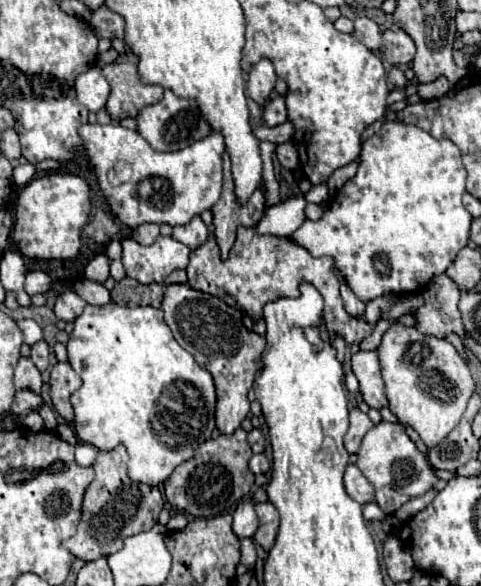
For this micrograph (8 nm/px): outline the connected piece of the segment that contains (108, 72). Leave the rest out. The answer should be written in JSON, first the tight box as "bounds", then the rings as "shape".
{"bounds":[102,50,162,120],"shape":[[[130,50],[120,54],[112,64],[106,64],[102,72],[110,82],[106,112],[112,116],[112,120],[136,118],[144,106],[156,104],[162,98],[162,86],[144,84],[140,80],[138,56]]]}

